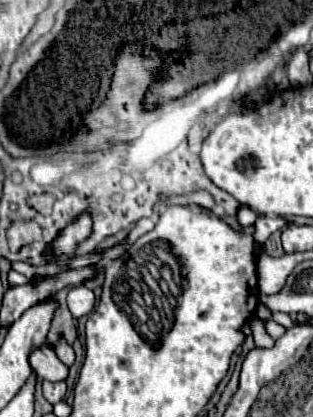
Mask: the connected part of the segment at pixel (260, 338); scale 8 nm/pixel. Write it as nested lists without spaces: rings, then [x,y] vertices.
[[[256,322],[256,324],[252,326],[252,330],[254,330],[254,332],[252,332],[252,336],[254,336],[254,344],[256,344],[256,346],[268,348],[268,346],[272,346],[272,344],[274,344],[274,340],[264,332],[262,324],[258,324],[258,322]]]

